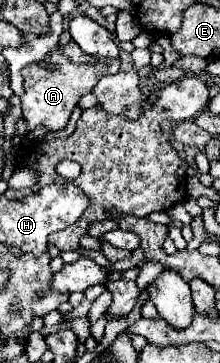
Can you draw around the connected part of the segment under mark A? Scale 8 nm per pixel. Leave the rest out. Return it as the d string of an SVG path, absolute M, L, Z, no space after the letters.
M65 30L59 38L59 46L45 56L43 62L51 64L53 68L45 68L43 62L33 62L33 64L27 64L21 70L21 74L25 78L25 82L23 82L25 94L21 96L21 108L23 108L23 118L27 120L29 132L33 132L37 124L45 124L47 130L51 130L51 132L65 128L65 124L69 122L69 116L71 116L75 104L81 100L81 96L87 94L89 90L93 90L95 84L99 82L99 78L119 72L119 58L99 58L99 56L95 56L95 62L91 62L91 64L71 62L63 54L63 48L69 42L71 42L71 36Z

